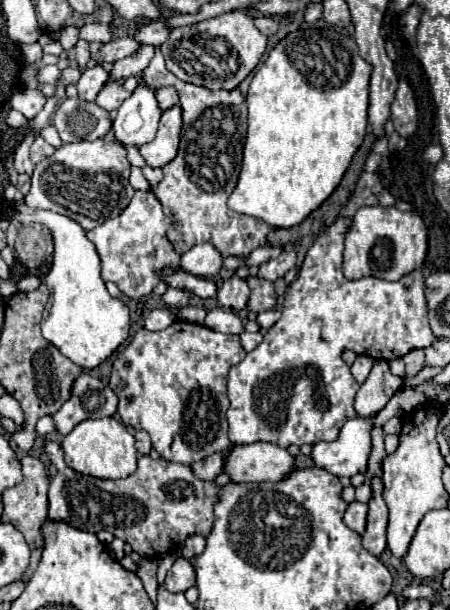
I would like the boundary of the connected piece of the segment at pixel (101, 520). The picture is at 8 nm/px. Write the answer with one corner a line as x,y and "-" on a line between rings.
46,441
44,447
58,469
56,477
50,481
48,499
52,499
52,507
48,519
64,521
74,529
88,533
110,531
132,545
140,557
148,559
158,559
176,549
188,535
210,535
214,527
214,505
222,487
216,481
198,479
190,467
140,455
138,469
126,479
96,479
70,469
64,463
64,451
56,441

